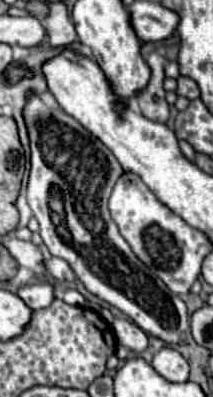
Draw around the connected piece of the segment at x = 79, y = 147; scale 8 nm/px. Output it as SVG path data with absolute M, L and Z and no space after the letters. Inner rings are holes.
M30 96L26 108L24 108L24 118L28 124L30 132L30 148L32 148L32 168L30 168L30 180L28 180L28 204L40 222L40 236L50 250L52 256L64 258L76 278L84 282L84 286L96 294L100 300L108 302L110 306L116 306L120 312L124 312L138 328L142 328L148 336L160 338L166 344L182 344L184 338L182 334L188 332L188 310L186 304L178 298L178 294L170 292L166 284L154 276L130 250L126 240L120 236L118 226L112 222L110 212L108 212L108 198L110 192L116 184L116 180L124 174L122 166L114 158L114 154L96 138L92 136L78 120L68 116L62 110L52 110L48 108L38 96ZM56 194L62 198L64 204L64 214L58 218L52 216L50 200Z

